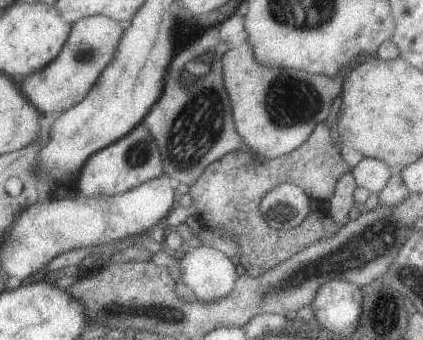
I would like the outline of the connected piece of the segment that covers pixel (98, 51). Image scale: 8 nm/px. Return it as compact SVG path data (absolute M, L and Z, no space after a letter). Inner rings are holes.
M109 16L84 17L74 24L69 42L56 61L45 69L20 79L22 90L42 114L59 115L69 111L86 100L92 89L101 81L105 70L117 60L125 32L120 21Z

